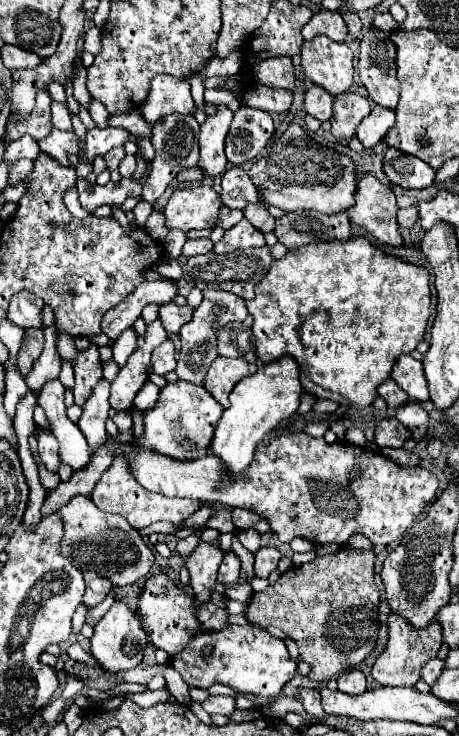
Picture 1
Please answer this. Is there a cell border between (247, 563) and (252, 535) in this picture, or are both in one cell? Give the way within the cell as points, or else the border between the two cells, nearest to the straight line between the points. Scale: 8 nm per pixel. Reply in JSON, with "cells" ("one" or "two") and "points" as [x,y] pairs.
{"cells":"two","points":[[236,535],[240,540],[240,543],[242,543],[242,545],[246,547],[248,551],[251,551],[255,554]]}

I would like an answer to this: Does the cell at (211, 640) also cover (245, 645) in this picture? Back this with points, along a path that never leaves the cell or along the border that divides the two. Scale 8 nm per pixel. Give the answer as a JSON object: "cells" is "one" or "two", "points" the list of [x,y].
{"cells":"one","points":[[238,652]]}

